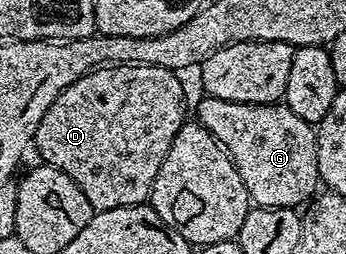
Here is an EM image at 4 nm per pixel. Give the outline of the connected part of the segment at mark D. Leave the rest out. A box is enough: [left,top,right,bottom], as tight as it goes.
[33,63,187,212]

